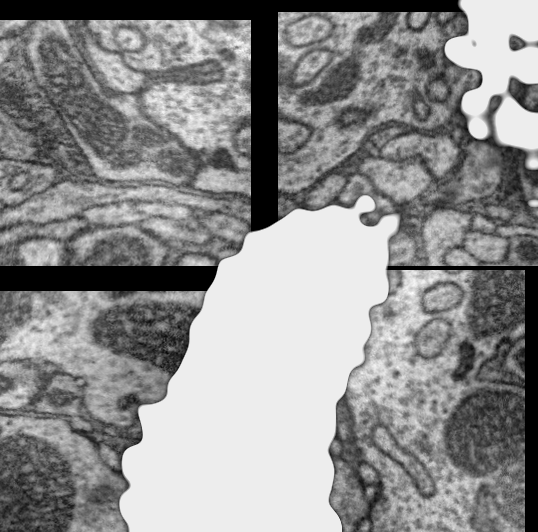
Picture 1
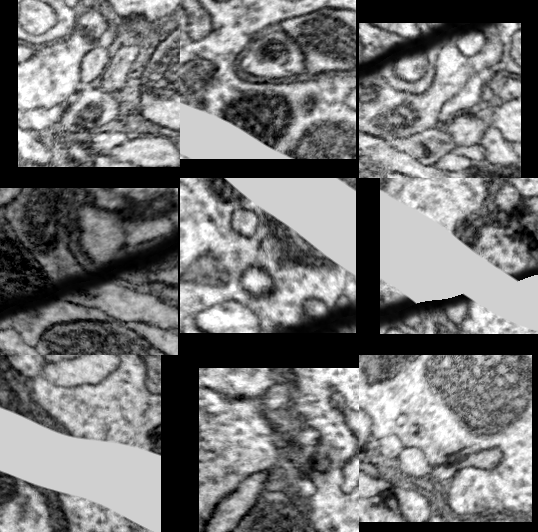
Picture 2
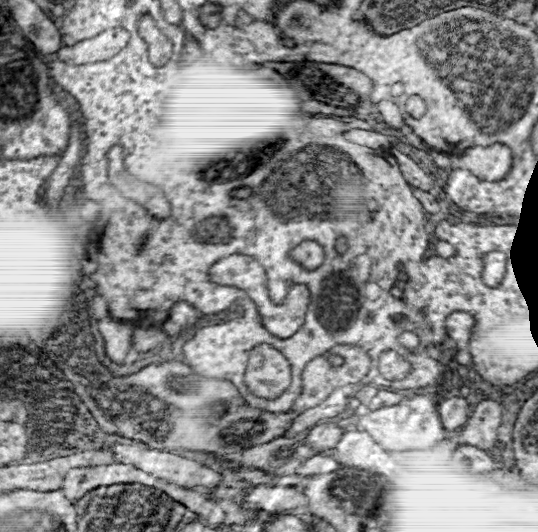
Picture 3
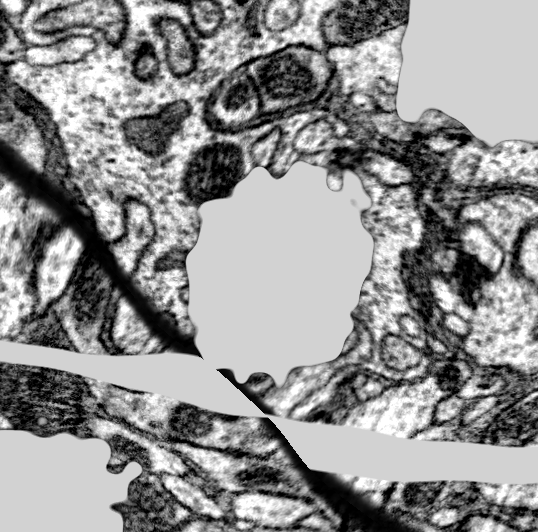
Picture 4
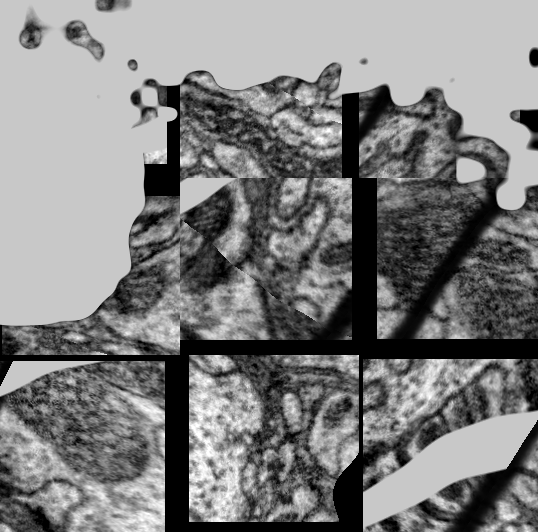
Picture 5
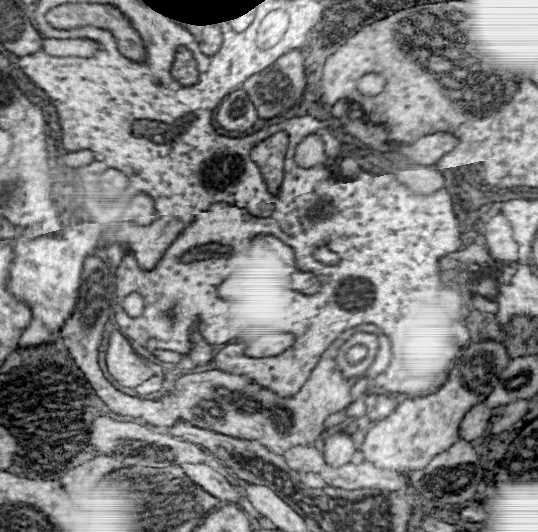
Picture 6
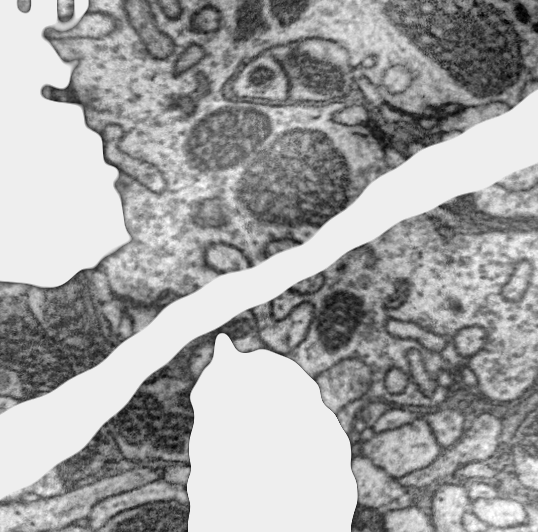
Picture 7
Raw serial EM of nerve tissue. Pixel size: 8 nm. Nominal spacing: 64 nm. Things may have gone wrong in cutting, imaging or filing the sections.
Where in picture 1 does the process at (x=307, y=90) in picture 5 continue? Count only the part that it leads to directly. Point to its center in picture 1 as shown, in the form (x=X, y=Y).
(x=320, y=197)

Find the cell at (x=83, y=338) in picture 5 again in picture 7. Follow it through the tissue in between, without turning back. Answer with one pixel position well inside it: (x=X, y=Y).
(x=476, y=491)

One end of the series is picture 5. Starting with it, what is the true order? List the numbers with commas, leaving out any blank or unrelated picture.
5, 6, 4, 2, 3, 7, 1

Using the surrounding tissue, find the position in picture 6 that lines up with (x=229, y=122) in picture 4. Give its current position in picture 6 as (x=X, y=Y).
(x=234, y=130)

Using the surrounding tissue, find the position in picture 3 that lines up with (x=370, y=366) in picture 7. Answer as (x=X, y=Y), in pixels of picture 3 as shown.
(x=367, y=355)

